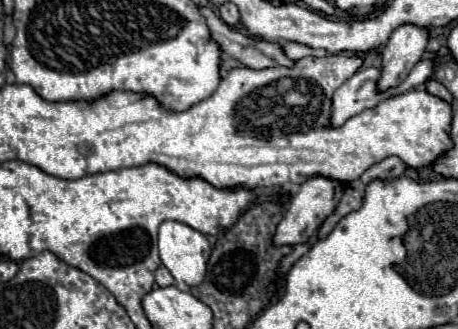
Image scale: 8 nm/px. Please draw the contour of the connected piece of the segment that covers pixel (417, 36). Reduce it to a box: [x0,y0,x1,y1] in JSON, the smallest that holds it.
[377,26,427,92]

